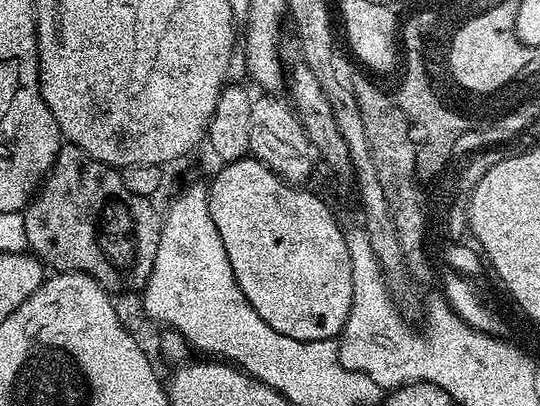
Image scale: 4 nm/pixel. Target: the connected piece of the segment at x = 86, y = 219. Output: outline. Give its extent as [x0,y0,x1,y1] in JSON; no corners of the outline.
[23,144,162,295]

